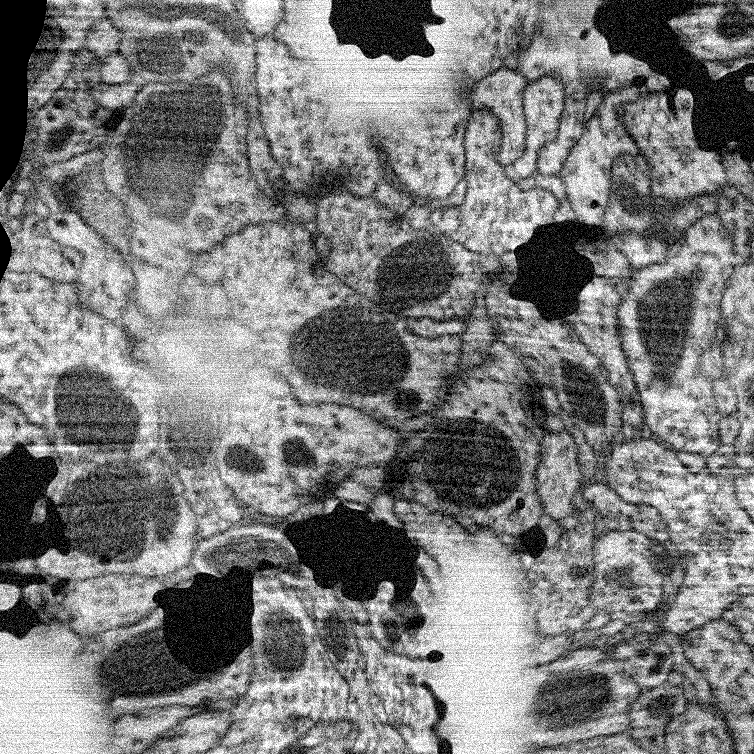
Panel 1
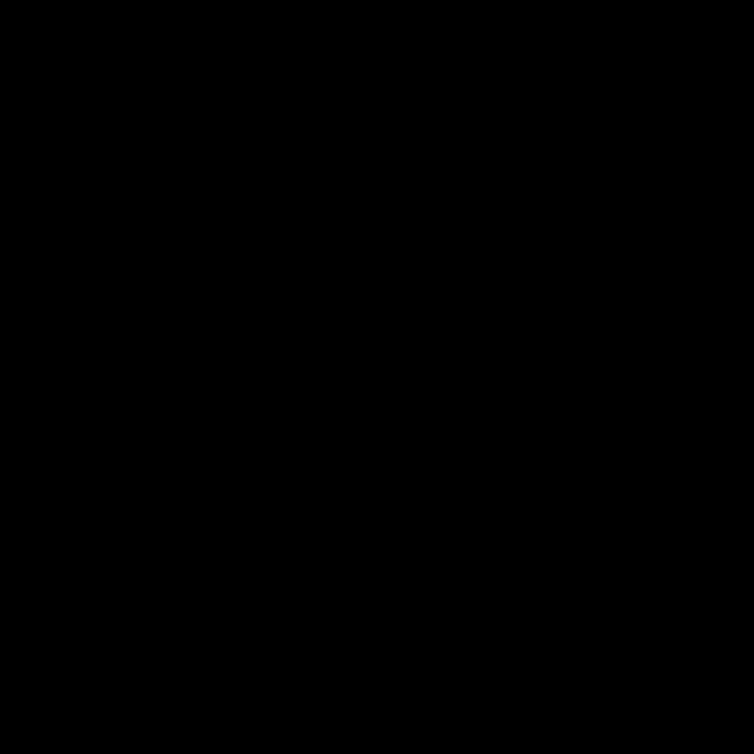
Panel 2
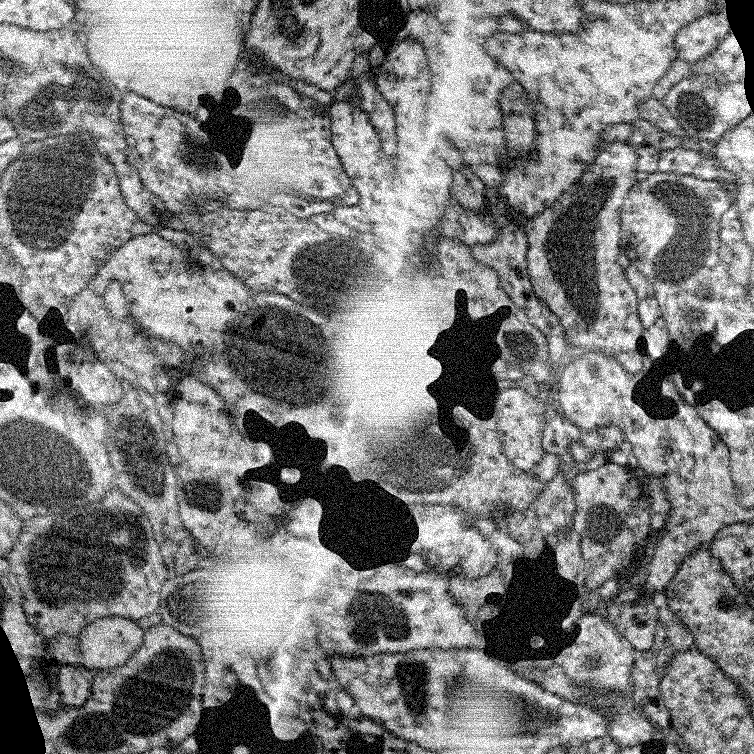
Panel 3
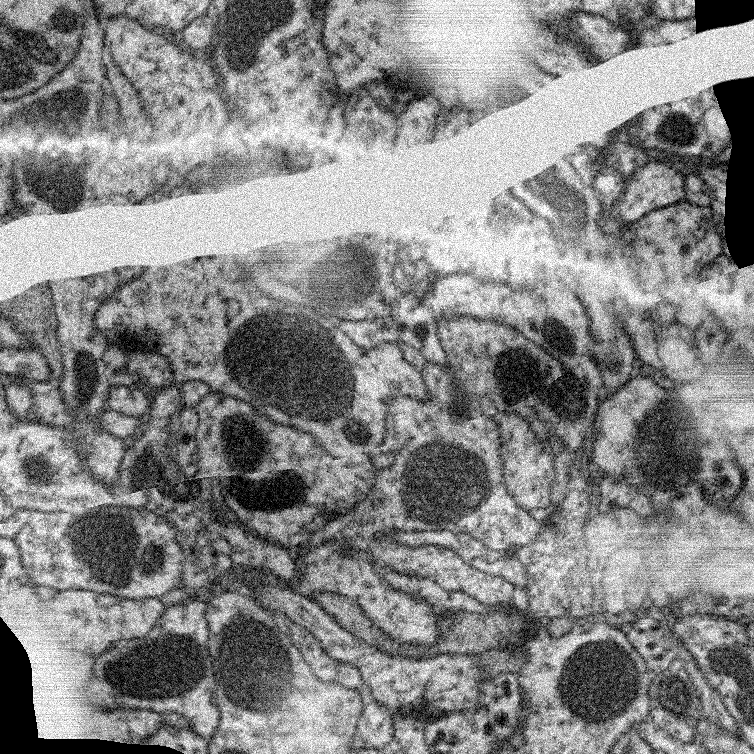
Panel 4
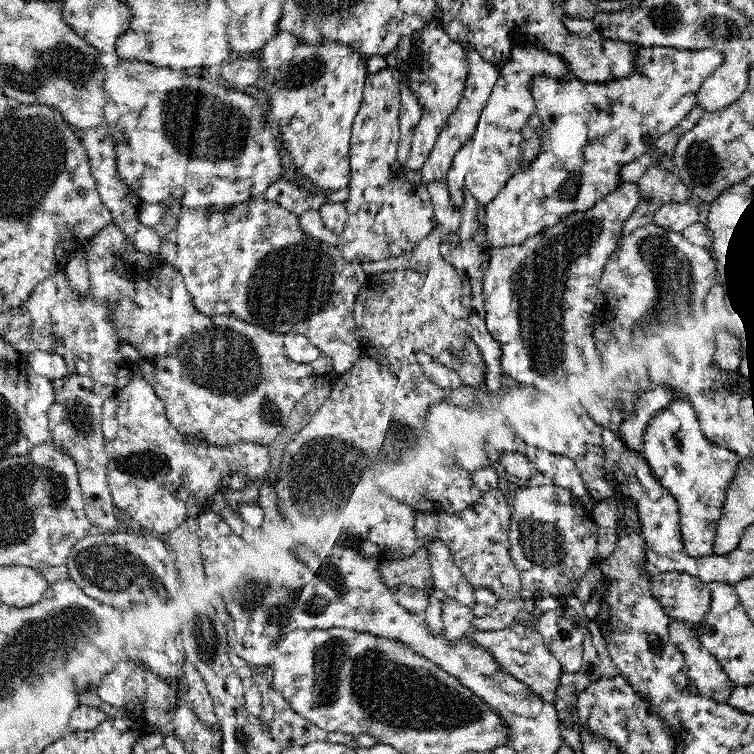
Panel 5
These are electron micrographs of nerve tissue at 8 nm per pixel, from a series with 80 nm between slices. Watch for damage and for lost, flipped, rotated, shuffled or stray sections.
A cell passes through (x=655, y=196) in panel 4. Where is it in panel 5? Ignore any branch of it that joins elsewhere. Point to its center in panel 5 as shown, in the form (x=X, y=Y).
(x=679, y=217)

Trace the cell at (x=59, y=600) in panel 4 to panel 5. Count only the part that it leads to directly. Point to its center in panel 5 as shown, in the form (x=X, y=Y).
(x=19, y=586)

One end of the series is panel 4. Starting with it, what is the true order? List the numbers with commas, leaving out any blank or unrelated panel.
4, 1, 3, 5

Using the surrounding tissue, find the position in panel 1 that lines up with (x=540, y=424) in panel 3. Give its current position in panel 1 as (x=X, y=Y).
(x=582, y=479)

